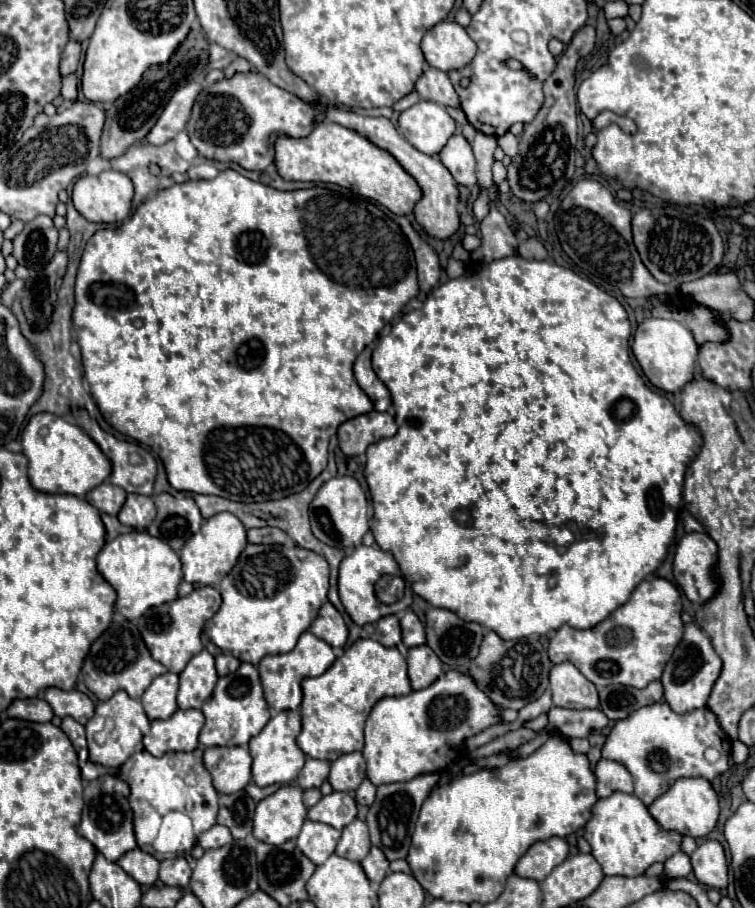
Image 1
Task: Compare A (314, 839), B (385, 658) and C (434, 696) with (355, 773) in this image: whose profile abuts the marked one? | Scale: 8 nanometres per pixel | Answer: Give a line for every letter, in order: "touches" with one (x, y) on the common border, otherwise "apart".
A: apart
B: touches (345, 753)
C: touches (365, 762)

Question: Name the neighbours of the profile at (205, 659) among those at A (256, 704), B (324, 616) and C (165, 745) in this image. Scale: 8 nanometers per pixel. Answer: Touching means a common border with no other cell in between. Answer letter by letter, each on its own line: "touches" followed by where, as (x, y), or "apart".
A: touches (211, 693)
B: apart
C: touches (189, 708)

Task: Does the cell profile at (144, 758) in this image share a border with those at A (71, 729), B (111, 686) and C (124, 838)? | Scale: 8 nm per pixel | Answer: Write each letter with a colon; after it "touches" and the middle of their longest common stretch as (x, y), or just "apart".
A: apart
B: apart
C: touches (130, 807)

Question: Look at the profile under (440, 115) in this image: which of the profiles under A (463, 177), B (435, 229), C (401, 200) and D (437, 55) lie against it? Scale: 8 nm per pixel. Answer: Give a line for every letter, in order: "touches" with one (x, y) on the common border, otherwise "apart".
A: touches (444, 144)
B: touches (411, 144)
C: apart
D: apart

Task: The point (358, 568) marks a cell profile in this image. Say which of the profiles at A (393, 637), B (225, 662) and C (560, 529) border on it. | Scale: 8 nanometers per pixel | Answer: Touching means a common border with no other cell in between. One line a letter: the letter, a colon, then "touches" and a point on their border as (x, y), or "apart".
A: touches (386, 616)
B: apart
C: touches (392, 555)

